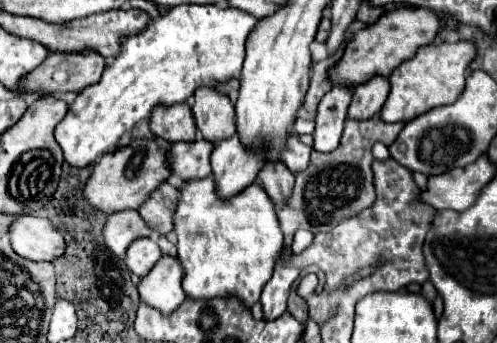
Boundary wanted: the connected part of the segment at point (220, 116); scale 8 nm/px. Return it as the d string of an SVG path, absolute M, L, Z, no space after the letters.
M198 88L194 92L194 98L196 104L192 108L192 114L204 140L220 142L236 134L234 106L228 96L212 88Z

